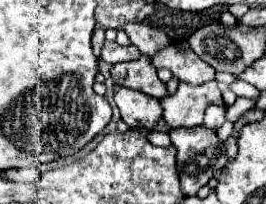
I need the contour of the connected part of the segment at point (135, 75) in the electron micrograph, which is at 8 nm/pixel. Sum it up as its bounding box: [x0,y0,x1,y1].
[111,55,167,99]

